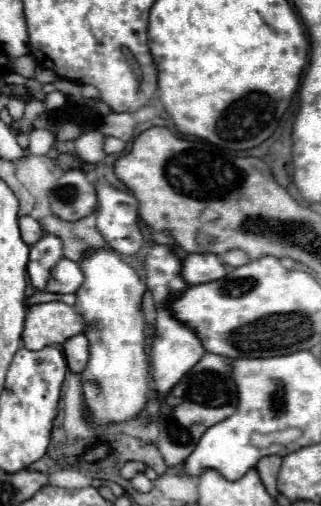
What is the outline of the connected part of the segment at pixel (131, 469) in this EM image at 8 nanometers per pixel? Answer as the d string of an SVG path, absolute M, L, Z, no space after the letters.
M128 461L128 463L120 469L120 475L122 475L124 479L132 479L136 473L140 473L140 471L144 471L144 469L146 469L144 463L140 463L140 461Z

